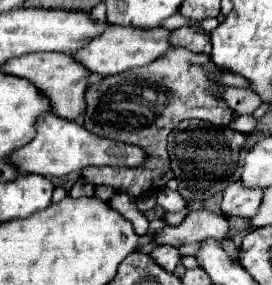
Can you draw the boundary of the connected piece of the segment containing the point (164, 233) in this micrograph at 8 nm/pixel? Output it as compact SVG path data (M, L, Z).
M208 210L188 212L188 216L178 226L164 226L162 230L154 232L154 244L168 244L168 246L184 246L198 240L204 240L206 236L224 240L230 236L230 224L224 216L216 216Z

